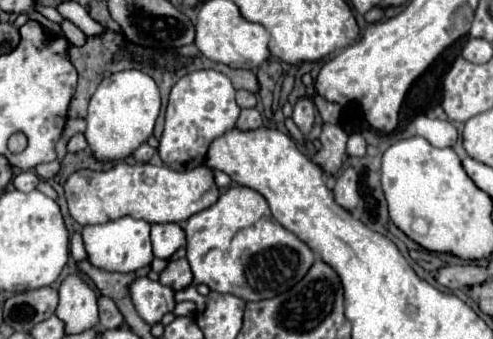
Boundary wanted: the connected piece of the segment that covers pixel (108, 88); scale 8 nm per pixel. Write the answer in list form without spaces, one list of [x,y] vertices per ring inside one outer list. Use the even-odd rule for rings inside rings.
[[[138,69],[120,71],[106,77],[90,99],[86,117],[86,141],[100,161],[132,155],[150,135],[160,113],[160,91],[154,79]]]

